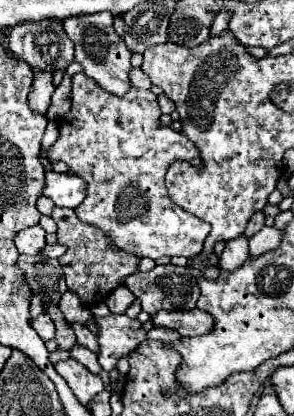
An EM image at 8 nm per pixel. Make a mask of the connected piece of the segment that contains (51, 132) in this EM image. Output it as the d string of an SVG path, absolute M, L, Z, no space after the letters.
M50 120L50 122L48 122L48 128L46 128L46 134L44 134L44 138L42 138L42 150L44 150L46 158L48 158L48 150L50 150L50 146L58 140L56 136L58 136L58 124L56 124L54 120Z

